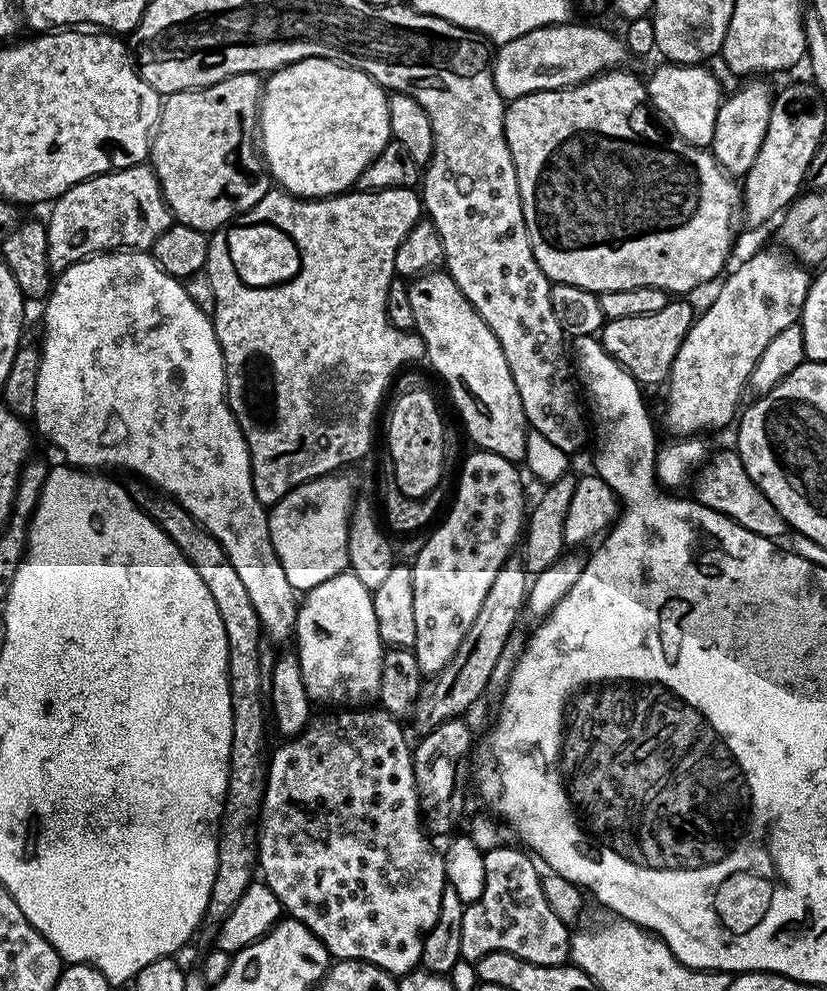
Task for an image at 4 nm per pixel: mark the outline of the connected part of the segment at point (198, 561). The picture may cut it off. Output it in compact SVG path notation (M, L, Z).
M136 482L136 485L131 485L130 491L137 504L160 525L160 529L172 539L174 546L178 546L178 550L190 562L190 566L194 566L194 570L198 570L198 578L202 578L202 582L206 582L206 590L210 590L210 598L214 598L214 606L218 606L218 614L222 614L222 626L226 626L226 642L228 643L228 681L230 682L230 702L232 703L232 745L230 746L230 762L228 763L228 792L224 796L224 814L222 817L222 831L219 833L218 839L218 866L214 874L214 886L210 886L210 902L204 911L204 919L202 921L203 931L208 931L208 934L215 933L217 928L222 926L222 922L234 910L234 906L238 906L238 898L242 898L242 894L246 894L246 890L254 883L254 877L258 872L258 861L260 859L260 825L262 823L262 813L264 811L264 791L268 785L268 762L270 747L264 741L264 735L267 734L268 728L270 732L270 716L266 711L266 695L262 690L261 683L261 659L259 657L258 646L259 640L265 637L264 627L260 625L258 618L258 610L254 610L254 602L250 602L250 594L246 591L246 585L242 583L242 578L238 578L238 570L234 570L234 562L230 562L230 558L226 554L226 550L222 550L222 546L218 542L218 538L214 538L205 530L204 525L191 516L191 514L181 506L176 499L167 495L161 494L159 491L153 490L147 483Z

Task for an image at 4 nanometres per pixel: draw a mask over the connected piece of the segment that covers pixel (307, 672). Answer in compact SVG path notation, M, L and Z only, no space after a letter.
M351 570L303 593L296 609L295 644L302 682L306 682L308 696L317 705L355 710L371 705L379 697L386 648L380 643L378 622L374 622L371 591Z

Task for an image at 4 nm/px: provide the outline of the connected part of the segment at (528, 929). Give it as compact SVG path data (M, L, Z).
M507 846L485 851L486 886L482 890L482 898L467 905L462 914L461 961L475 962L491 952L505 952L514 954L514 958L522 958L526 962L534 962L547 968L569 963L572 950L569 925L564 924L562 919L554 914L554 910L550 910L546 894L542 890L542 872L536 869L537 861L527 851L525 852L520 848L507 848Z

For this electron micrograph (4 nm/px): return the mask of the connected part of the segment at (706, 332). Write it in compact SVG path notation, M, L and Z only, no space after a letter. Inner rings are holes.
M756 252L745 264L738 265L732 273L729 271L728 281L721 286L712 305L693 319L692 328L682 346L678 346L678 354L666 381L668 405L664 408L664 424L672 431L673 437L700 436L715 428L724 428L728 423L731 425L737 419L741 407L740 395L745 395L748 379L762 350L766 350L766 345L782 330L786 330L786 326L799 321L800 311L806 302L810 272L805 265L780 252Z

